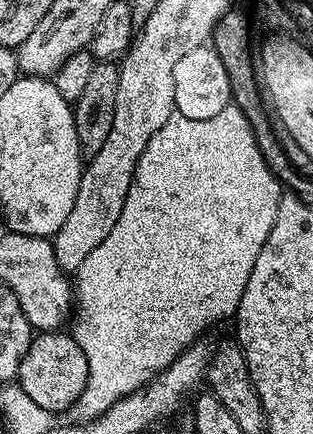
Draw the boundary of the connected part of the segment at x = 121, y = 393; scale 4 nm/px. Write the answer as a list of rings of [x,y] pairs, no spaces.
[[[229,103],[225,109],[218,111],[218,115],[214,115],[214,119],[201,121],[173,115],[166,119],[166,123],[162,123],[162,127],[158,127],[158,131],[154,131],[154,139],[146,143],[146,151],[142,151],[132,172],[130,191],[126,191],[126,203],[122,203],[122,215],[118,215],[118,223],[114,223],[110,235],[106,235],[106,239],[102,239],[102,243],[98,243],[98,247],[94,247],[90,255],[86,255],[82,267],[78,267],[74,274],[74,301],[75,304],[80,304],[80,310],[76,313],[74,336],[78,347],[82,347],[82,355],[86,355],[88,364],[86,387],[74,406],[75,412],[81,413],[81,418],[100,417],[116,402],[149,385],[163,369],[174,363],[174,359],[180,357],[182,350],[201,340],[205,336],[204,332],[215,321],[235,318],[242,291],[246,291],[246,279],[250,279],[250,271],[254,271],[254,263],[258,260],[258,251],[262,251],[274,227],[281,196],[282,186],[272,174],[272,169],[254,139],[250,123],[246,123],[246,115],[242,115],[238,106]]]

